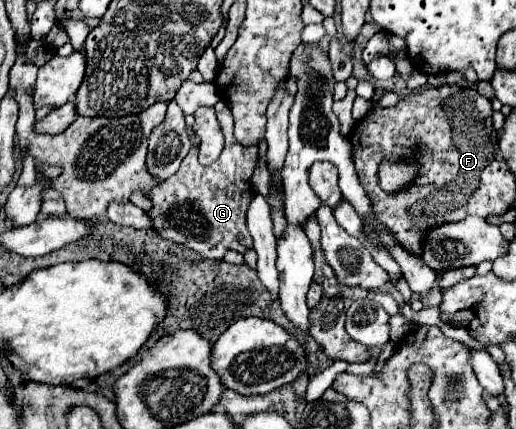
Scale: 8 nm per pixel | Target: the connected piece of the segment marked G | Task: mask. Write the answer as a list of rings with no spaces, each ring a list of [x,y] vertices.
[[[219,101],[215,105],[215,113],[225,135],[225,149],[219,159],[213,165],[203,167],[197,161],[197,151],[191,147],[179,171],[169,177],[167,183],[155,187],[149,195],[155,205],[155,209],[149,211],[153,229],[163,235],[163,239],[187,245],[207,259],[223,259],[227,249],[243,253],[247,247],[251,247],[245,213],[249,201],[255,195],[251,187],[251,175],[257,165],[257,147],[243,147],[233,135],[231,107],[225,101]]]

